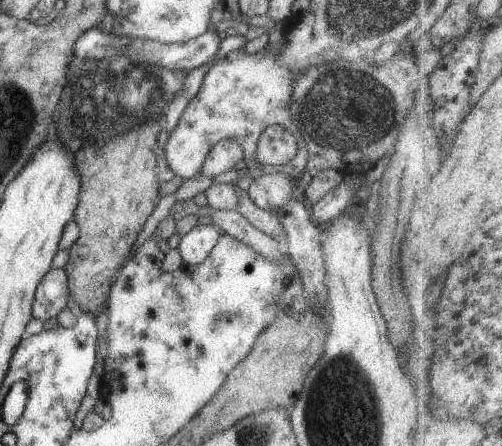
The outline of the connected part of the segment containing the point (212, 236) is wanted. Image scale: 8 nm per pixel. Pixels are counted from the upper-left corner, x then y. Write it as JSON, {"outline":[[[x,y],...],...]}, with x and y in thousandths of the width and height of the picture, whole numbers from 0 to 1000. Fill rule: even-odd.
{"outline":[[[422,502],[390,504],[361,531],[355,545],[357,572],[365,592],[394,592],[410,581],[426,545],[434,540],[440,522]]]}

